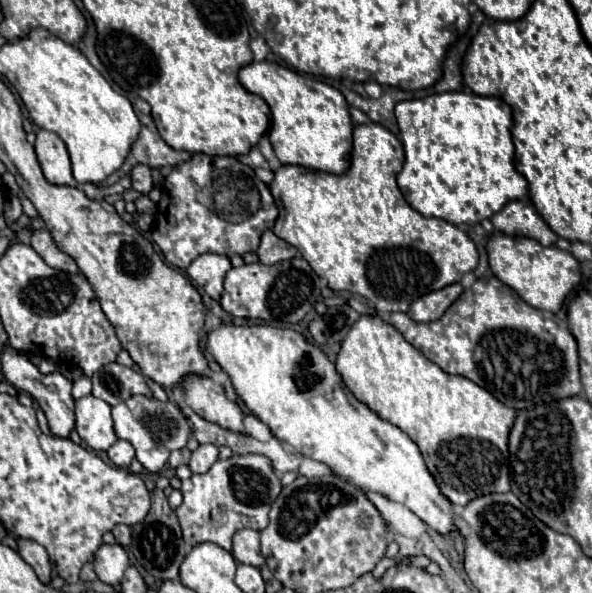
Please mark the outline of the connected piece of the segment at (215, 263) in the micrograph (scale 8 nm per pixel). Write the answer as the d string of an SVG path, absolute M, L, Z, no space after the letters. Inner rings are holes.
M206 253L206 255L198 255L190 267L186 269L186 275L200 287L204 289L212 299L220 299L222 295L222 281L226 271L230 269L230 259L226 259L224 255L214 255L214 253Z

